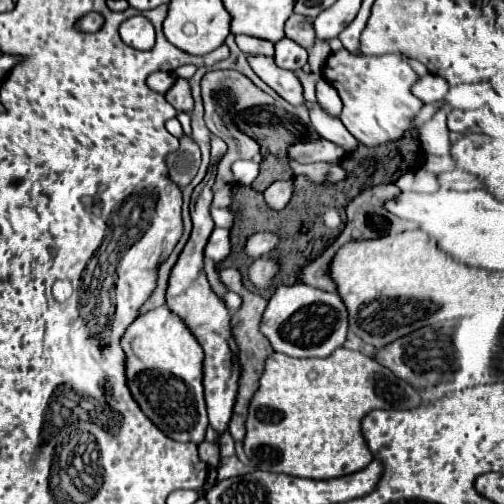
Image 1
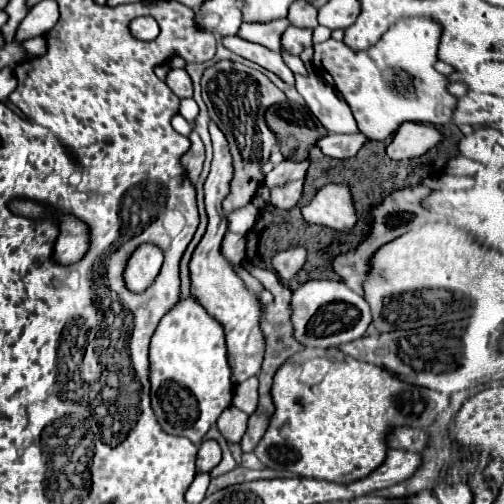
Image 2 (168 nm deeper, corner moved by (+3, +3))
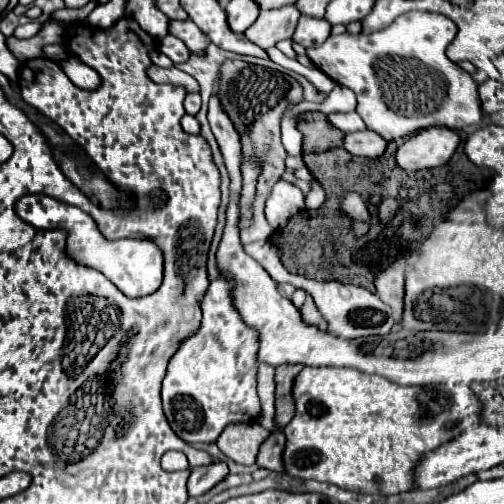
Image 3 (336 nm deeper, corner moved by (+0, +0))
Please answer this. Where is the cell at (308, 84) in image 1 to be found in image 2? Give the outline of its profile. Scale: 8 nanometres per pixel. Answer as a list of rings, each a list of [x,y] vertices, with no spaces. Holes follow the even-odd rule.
[[[283,51],[283,61],[285,61],[285,65],[289,65],[289,69],[291,69],[295,75],[311,75],[311,71],[303,65],[303,61],[301,61],[299,57],[289,55],[289,53]]]

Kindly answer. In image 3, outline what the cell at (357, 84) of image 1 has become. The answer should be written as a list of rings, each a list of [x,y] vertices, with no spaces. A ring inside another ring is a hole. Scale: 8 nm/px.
[[[406,12],[378,32],[330,36],[322,46],[308,48],[306,52],[324,74],[358,96],[356,112],[360,118],[370,130],[390,142],[430,126],[460,130],[484,120],[478,84],[446,56],[446,46],[454,36],[456,24],[446,16]],[[386,100],[398,100],[400,114]]]

